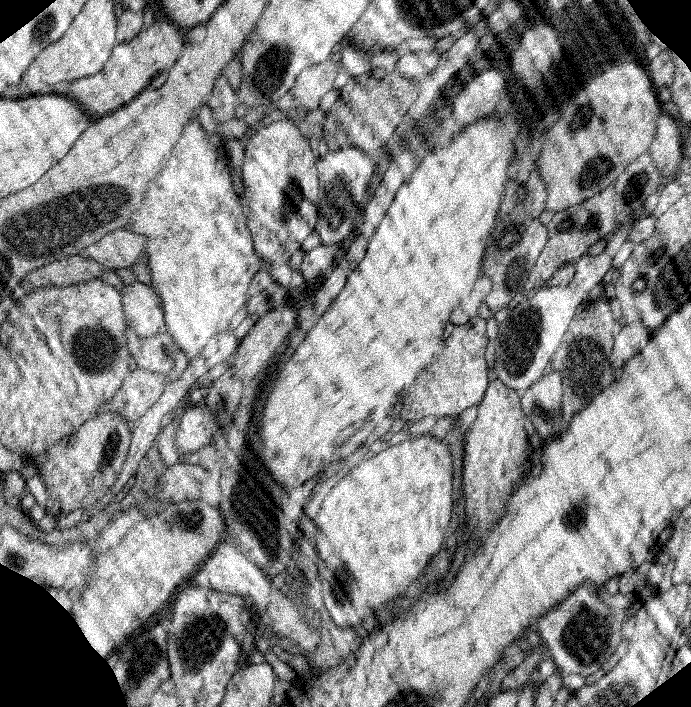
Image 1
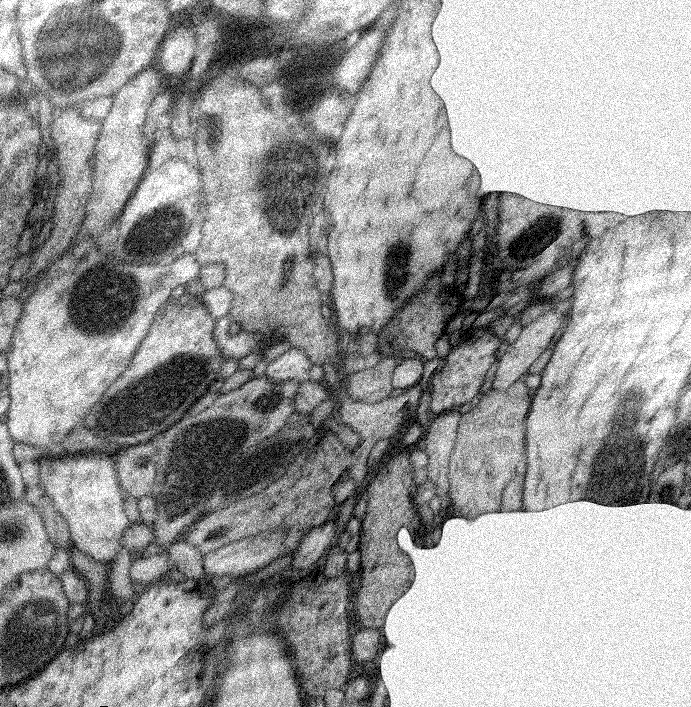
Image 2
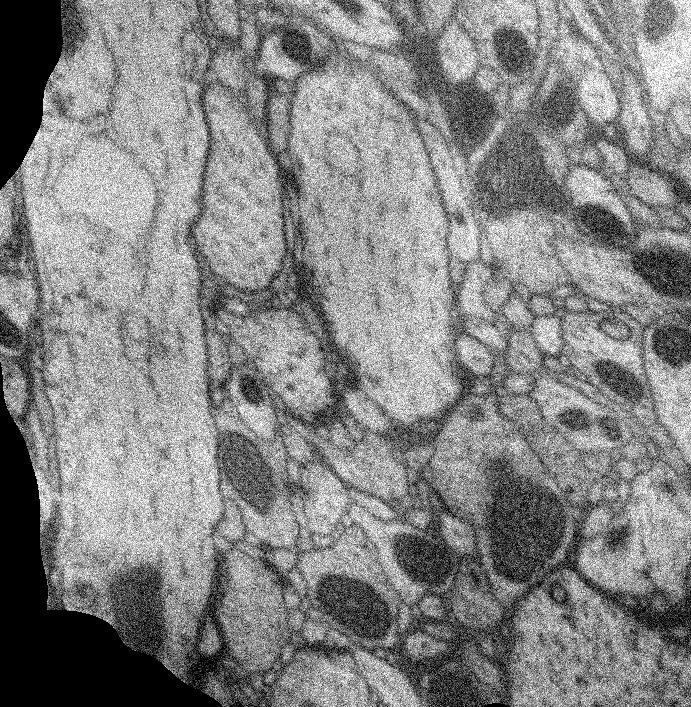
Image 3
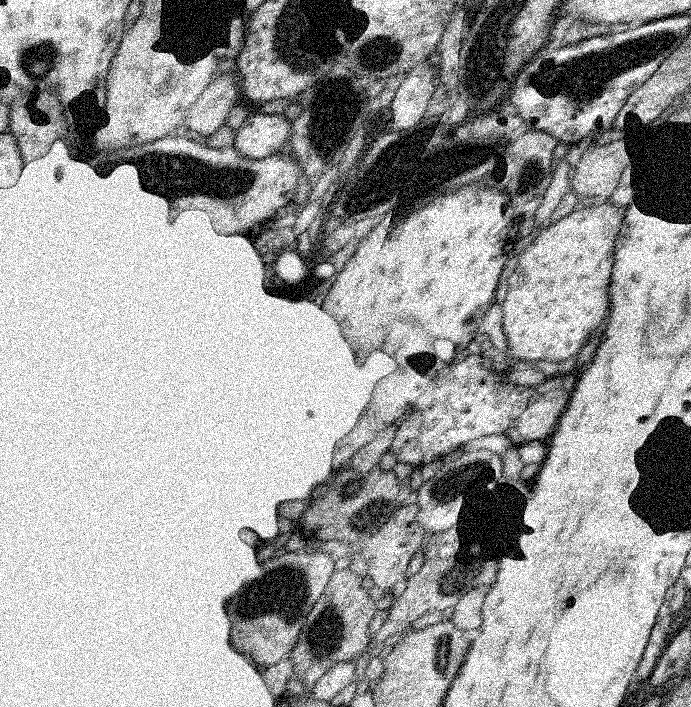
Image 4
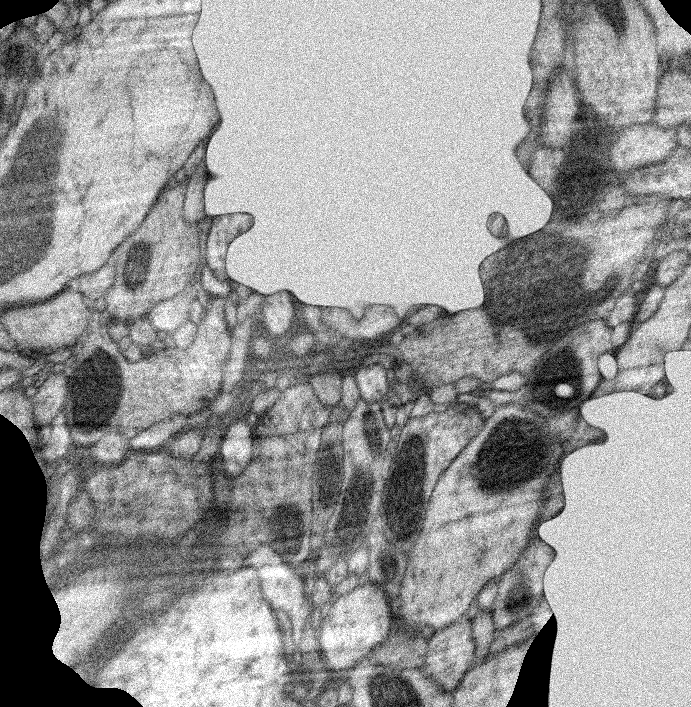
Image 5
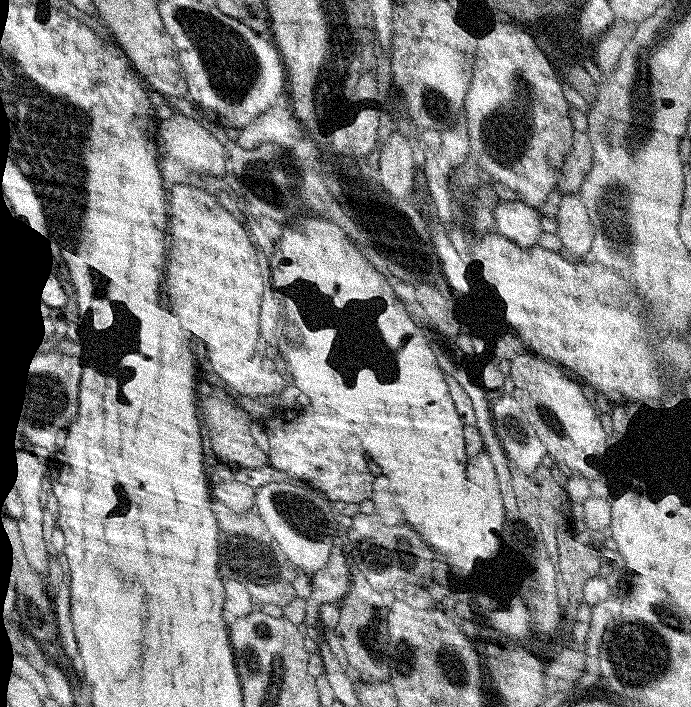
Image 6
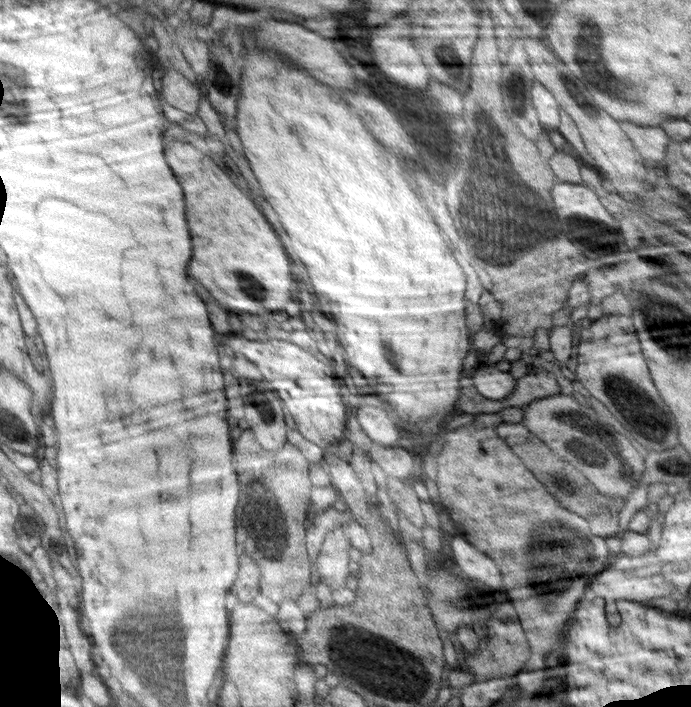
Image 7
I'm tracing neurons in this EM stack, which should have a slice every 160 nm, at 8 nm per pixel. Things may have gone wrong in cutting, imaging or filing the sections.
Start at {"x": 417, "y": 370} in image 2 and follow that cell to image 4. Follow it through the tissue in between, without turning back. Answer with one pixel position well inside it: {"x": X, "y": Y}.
{"x": 366, "y": 459}

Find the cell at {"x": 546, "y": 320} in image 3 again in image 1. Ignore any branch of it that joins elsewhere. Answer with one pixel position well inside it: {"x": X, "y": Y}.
{"x": 343, "y": 179}

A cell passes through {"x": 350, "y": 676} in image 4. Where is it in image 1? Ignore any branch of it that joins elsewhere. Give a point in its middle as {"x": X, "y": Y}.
{"x": 525, "y": 342}

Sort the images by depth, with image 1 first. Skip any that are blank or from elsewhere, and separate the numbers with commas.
1, 6, 4, 3, 7, 5, 2

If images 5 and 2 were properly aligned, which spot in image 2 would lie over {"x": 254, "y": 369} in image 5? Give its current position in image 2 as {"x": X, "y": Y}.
{"x": 362, "y": 467}

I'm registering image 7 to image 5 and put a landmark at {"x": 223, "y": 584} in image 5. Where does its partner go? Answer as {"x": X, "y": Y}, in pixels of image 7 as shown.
{"x": 583, "y": 632}

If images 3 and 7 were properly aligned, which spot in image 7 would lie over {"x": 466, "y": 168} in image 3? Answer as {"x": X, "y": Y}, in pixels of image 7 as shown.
{"x": 460, "y": 218}

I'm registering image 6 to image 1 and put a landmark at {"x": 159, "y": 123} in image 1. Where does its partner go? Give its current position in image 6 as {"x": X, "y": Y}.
{"x": 667, "y": 365}

